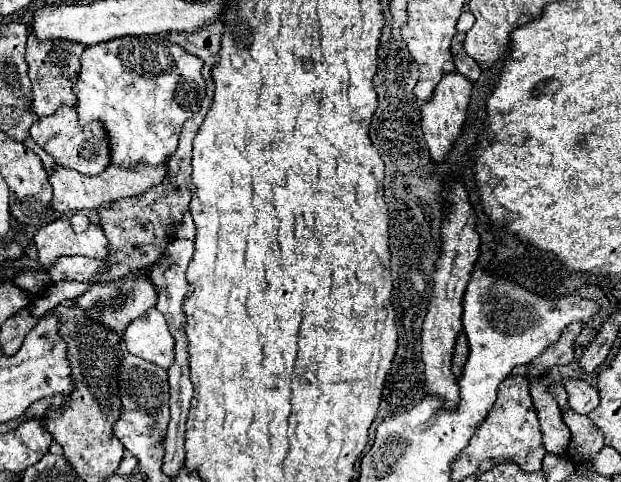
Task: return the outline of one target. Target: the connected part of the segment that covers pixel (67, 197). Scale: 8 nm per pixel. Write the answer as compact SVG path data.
M111 164L103 174L97 176L83 176L75 170L67 170L57 166L53 174L49 176L49 182L53 186L53 208L61 214L67 214L69 210L97 210L105 204L117 202L121 198L131 198L147 192L149 188L161 184L167 176L167 164L159 164L157 168L149 168L141 164L141 168L117 168Z

